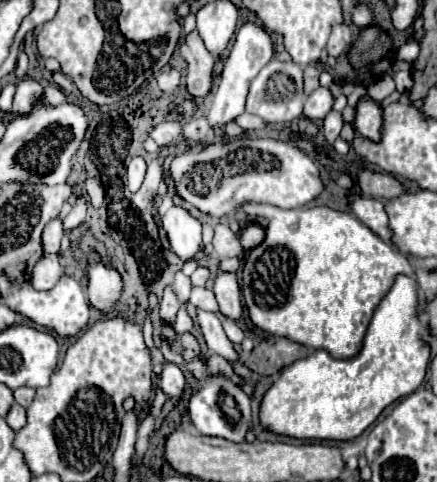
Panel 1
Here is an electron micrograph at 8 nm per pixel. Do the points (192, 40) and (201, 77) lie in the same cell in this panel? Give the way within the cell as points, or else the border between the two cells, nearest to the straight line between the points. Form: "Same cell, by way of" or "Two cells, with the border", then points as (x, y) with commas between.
Same cell, by way of (201, 66)

